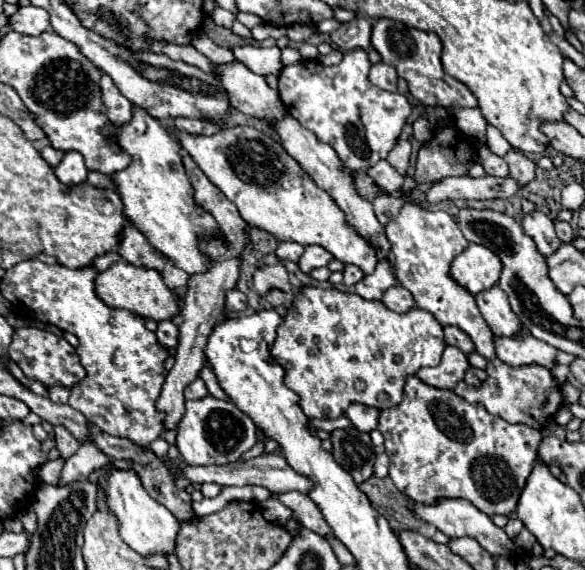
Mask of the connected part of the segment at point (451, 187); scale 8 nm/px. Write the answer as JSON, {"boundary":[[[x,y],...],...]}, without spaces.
{"boundary":[[[482,176],[482,178],[444,178],[440,184],[432,186],[428,190],[428,202],[440,202],[440,200],[454,200],[454,198],[474,198],[474,200],[486,200],[486,198],[512,198],[520,190],[520,184],[506,176]]]}

